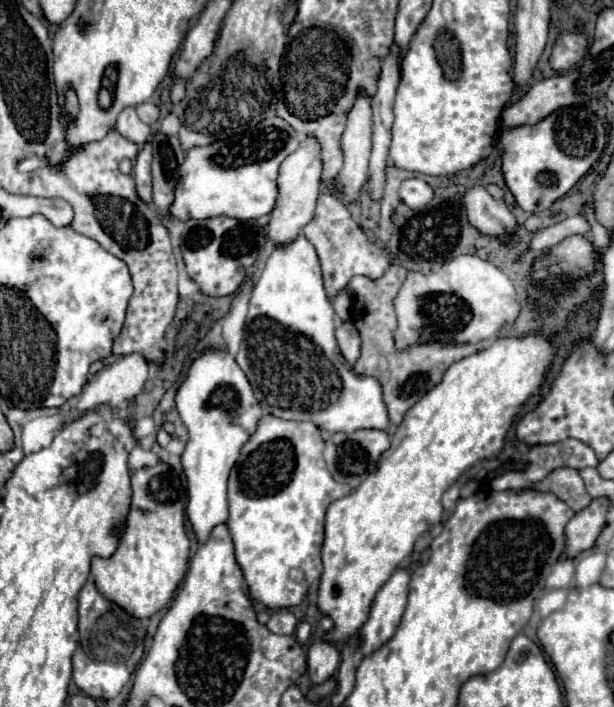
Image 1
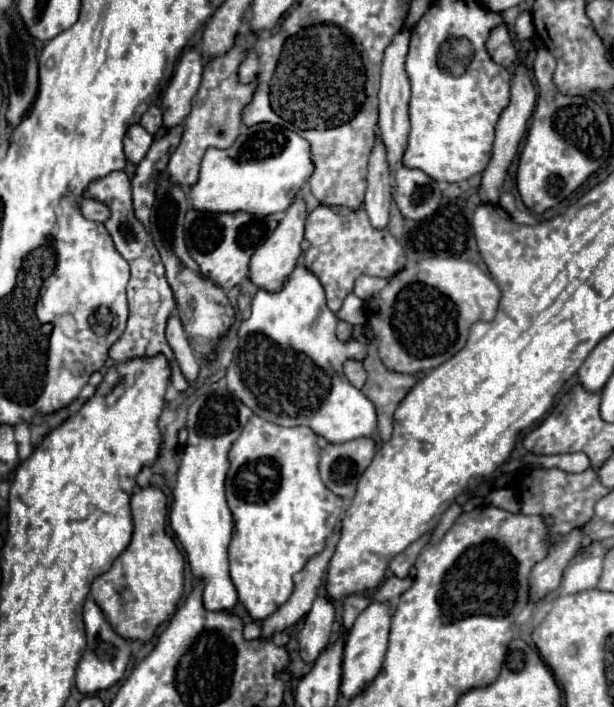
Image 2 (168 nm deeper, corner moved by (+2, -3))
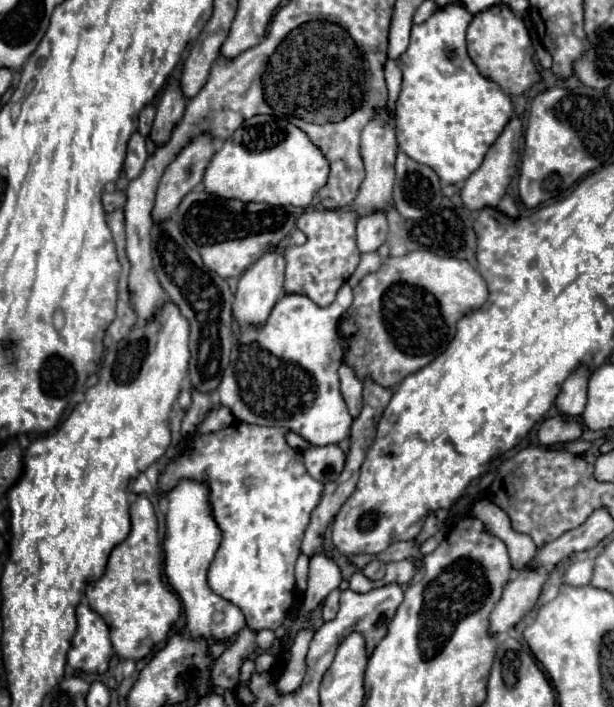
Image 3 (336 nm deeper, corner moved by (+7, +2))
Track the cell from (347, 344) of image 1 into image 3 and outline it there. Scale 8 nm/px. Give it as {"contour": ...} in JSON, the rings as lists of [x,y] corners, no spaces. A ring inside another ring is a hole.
{"contour":[[[342,363],[340,365],[340,391],[342,391],[342,397],[348,405],[348,411],[352,417],[356,417],[362,409],[362,381],[356,377],[356,371],[348,365],[348,363]]]}

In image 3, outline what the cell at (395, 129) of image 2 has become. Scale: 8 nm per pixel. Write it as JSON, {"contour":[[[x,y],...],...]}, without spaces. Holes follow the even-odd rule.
{"contour":[[[376,107],[374,117],[362,131],[362,159],[364,159],[364,169],[366,169],[366,179],[360,185],[358,197],[354,199],[354,211],[362,217],[370,211],[384,211],[392,199],[392,187],[394,187],[394,163],[396,163],[396,153],[398,153],[398,143],[396,143],[396,121],[390,115],[388,107]]]}

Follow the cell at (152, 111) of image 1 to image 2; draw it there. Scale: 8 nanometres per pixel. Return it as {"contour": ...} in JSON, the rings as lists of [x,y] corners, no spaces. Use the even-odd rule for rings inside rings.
{"contour":[[[149,106],[149,110],[145,112],[145,116],[141,118],[141,126],[149,132],[155,134],[157,130],[161,130],[163,122],[161,122],[161,110],[157,106]]]}

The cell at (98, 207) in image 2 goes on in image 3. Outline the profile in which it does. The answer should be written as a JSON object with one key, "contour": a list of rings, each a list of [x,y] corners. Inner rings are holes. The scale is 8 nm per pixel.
{"contour":[[[114,191],[114,193],[104,193],[102,195],[102,205],[104,205],[104,211],[106,213],[112,213],[116,209],[122,209],[124,207],[124,195],[120,191]]]}

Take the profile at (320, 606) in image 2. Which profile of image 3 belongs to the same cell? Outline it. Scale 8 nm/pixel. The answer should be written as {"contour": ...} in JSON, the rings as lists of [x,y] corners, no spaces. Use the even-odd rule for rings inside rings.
{"contour":[[[324,553],[314,555],[310,559],[310,573],[308,573],[308,589],[304,593],[304,611],[312,613],[314,609],[320,607],[320,603],[334,591],[338,589],[342,577],[338,565],[326,557]]]}

